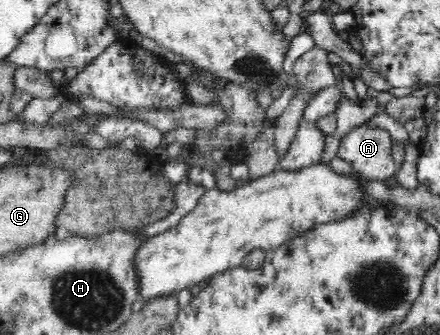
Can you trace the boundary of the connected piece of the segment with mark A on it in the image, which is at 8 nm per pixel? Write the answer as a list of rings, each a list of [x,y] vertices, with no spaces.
[[[363,123],[339,140],[336,157],[351,164],[361,177],[385,181],[398,174],[391,147],[392,138],[387,130]]]

